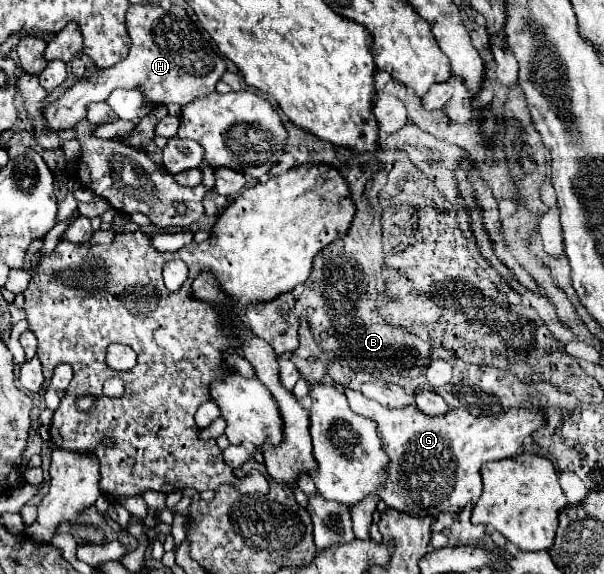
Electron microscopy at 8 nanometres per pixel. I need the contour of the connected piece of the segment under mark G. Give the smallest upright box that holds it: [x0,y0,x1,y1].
[345,388,545,532]

